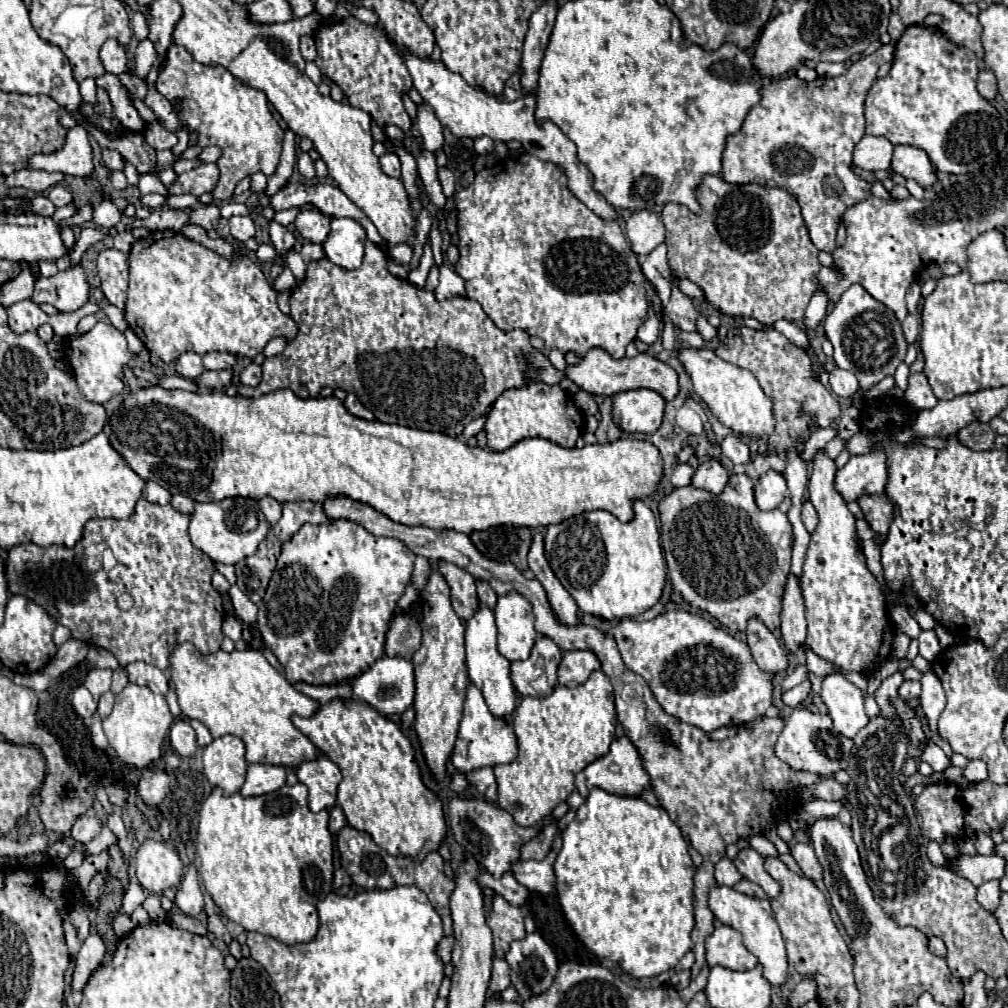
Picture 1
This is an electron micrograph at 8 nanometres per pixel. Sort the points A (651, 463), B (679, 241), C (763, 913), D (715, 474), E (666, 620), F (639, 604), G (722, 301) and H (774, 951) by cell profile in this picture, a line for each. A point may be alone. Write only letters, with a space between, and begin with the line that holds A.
A
B G
C H
D
E
F

